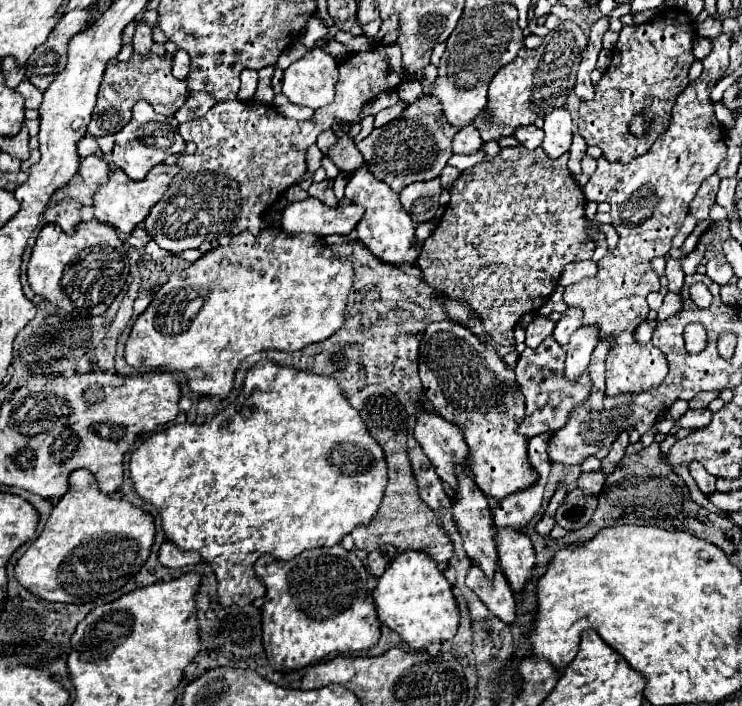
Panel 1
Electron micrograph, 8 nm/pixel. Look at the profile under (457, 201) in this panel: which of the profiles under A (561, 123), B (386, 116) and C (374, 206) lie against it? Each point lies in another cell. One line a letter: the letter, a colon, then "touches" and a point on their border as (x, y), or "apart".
A: touches (551, 157)
B: apart
C: touches (418, 254)

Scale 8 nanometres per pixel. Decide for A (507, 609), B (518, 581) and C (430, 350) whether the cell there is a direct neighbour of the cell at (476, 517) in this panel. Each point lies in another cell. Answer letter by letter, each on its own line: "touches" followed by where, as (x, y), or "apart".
A: touches (484, 572)
B: touches (497, 549)
C: touches (476, 483)

